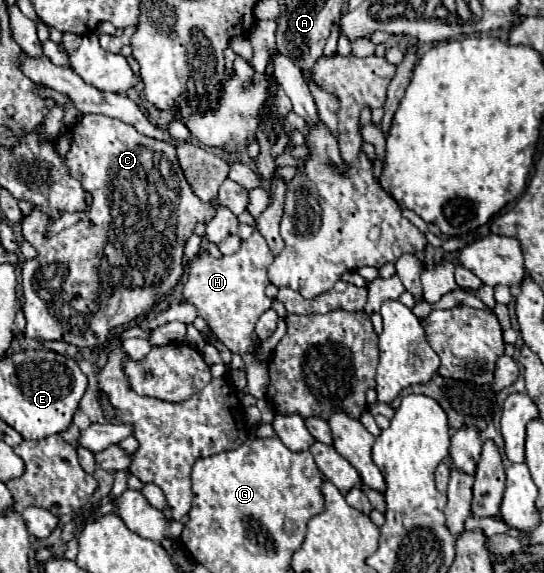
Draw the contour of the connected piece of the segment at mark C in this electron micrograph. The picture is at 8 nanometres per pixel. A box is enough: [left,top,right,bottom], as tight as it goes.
[21,114,215,350]

